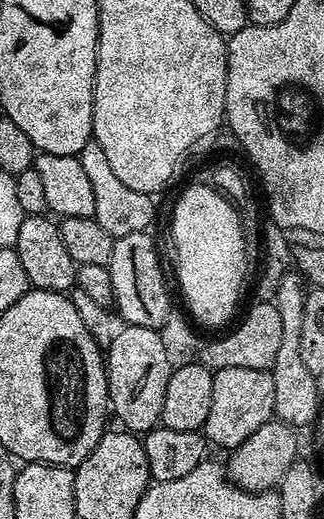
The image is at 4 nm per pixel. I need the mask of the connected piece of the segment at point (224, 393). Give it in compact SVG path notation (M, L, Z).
M225 367L213 372L213 400L209 419L205 419L202 434L212 446L220 445L224 451L236 449L257 427L275 417L273 403L273 375L265 369Z

